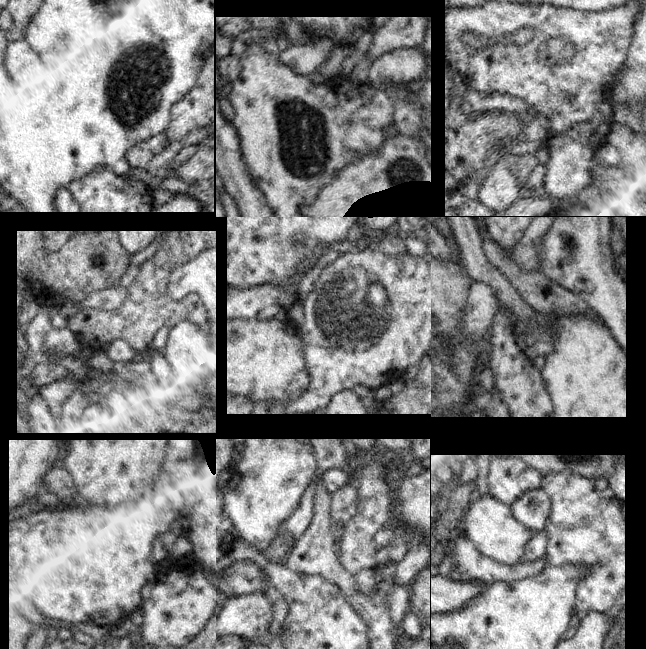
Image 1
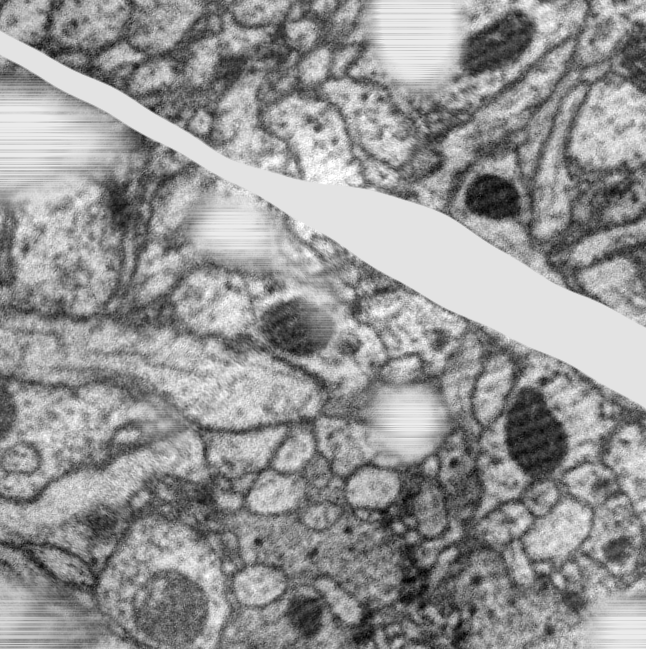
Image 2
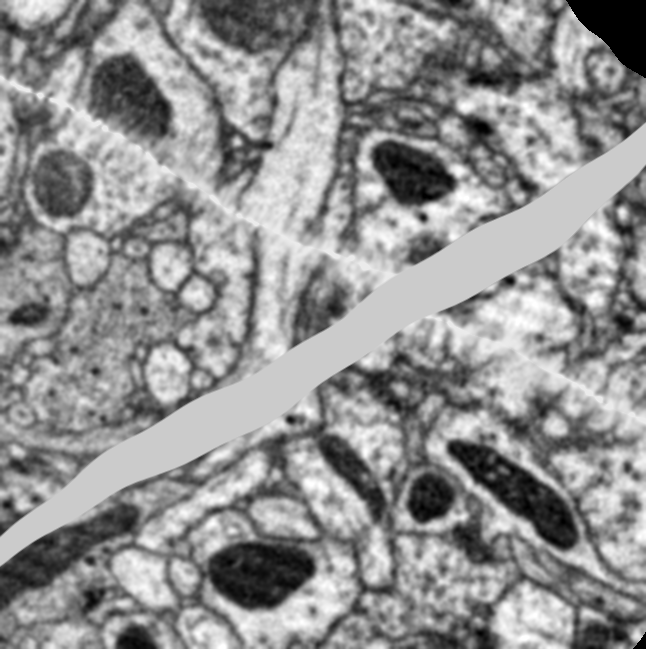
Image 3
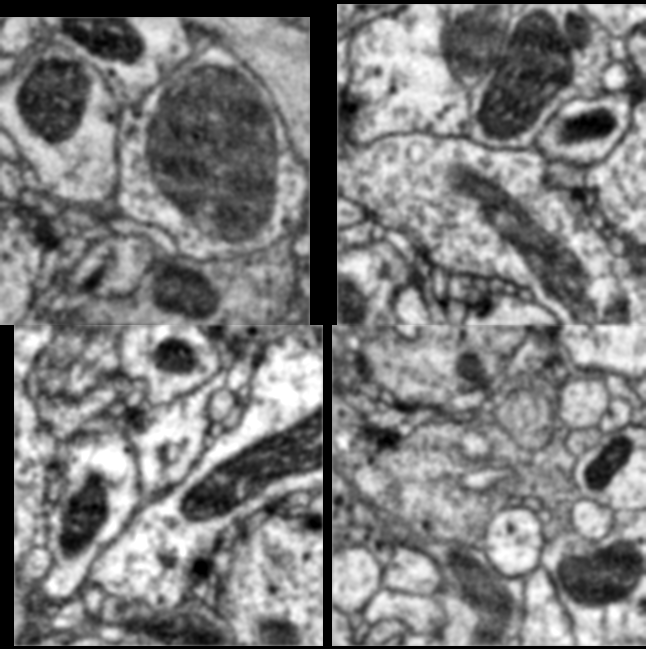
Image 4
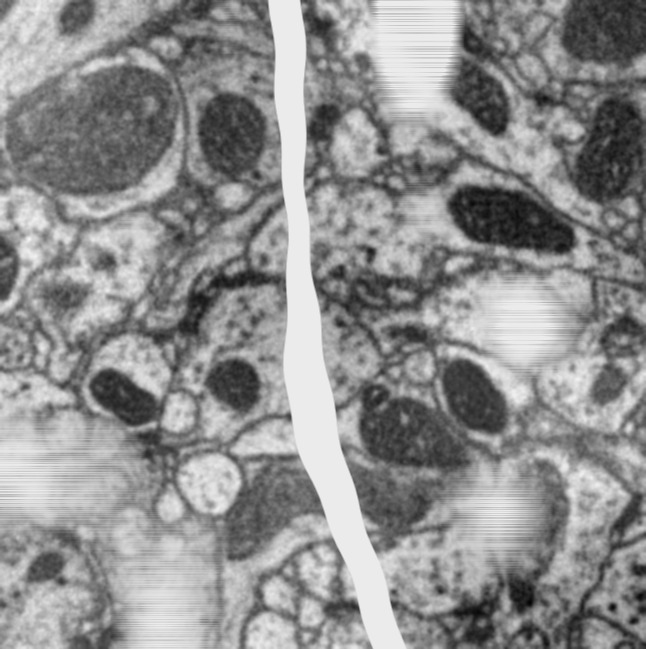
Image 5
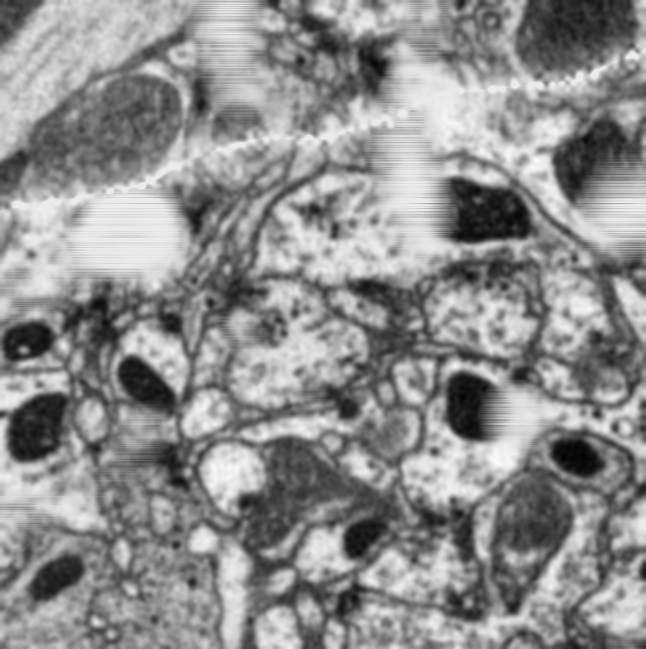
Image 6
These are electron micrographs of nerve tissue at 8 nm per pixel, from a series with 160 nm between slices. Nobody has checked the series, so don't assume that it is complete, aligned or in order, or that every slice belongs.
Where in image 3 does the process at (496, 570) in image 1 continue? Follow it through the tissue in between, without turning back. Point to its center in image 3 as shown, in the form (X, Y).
(143, 648)

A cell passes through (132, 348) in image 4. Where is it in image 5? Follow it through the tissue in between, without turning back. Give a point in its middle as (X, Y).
(357, 148)

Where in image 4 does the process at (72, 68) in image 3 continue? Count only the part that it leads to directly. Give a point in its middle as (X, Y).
(17, 32)

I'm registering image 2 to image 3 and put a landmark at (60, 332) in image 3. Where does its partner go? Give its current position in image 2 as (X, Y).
(324, 609)

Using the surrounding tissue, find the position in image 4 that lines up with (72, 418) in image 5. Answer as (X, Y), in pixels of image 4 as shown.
(599, 406)

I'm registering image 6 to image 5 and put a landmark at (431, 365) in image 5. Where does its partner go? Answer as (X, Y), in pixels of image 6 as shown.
(424, 366)

